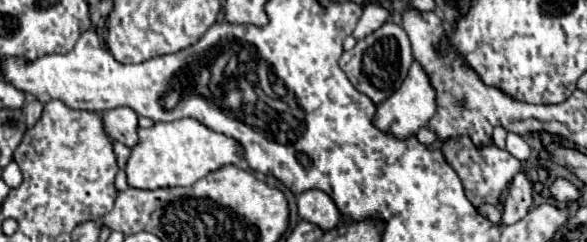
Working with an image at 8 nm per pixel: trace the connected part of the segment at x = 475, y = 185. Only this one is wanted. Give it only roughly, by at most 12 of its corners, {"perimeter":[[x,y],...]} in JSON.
{"perimeter":[[447,139],[467,199],[497,205],[521,161],[497,145]]}

